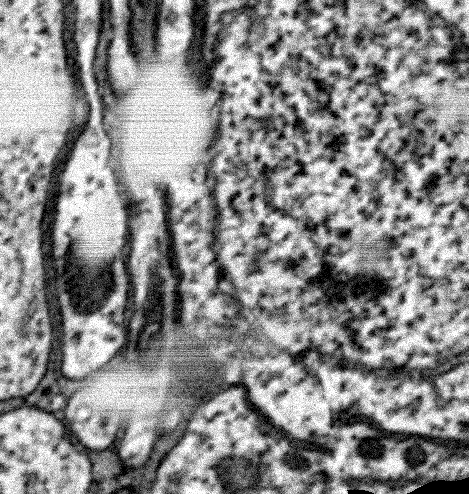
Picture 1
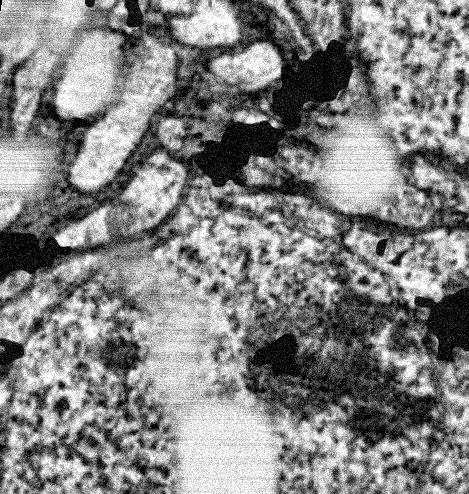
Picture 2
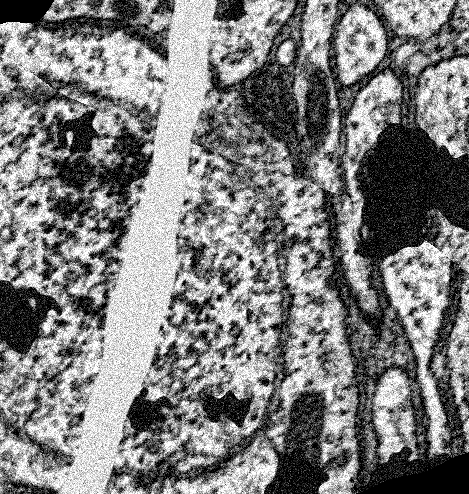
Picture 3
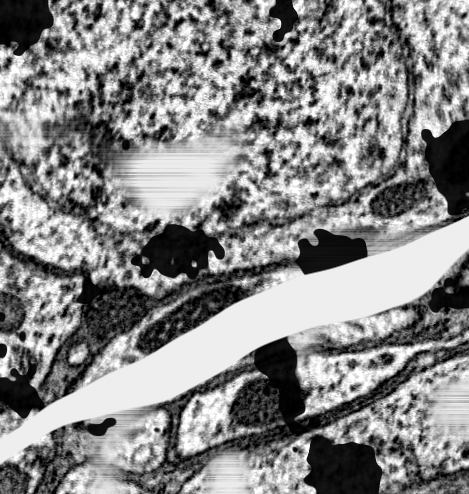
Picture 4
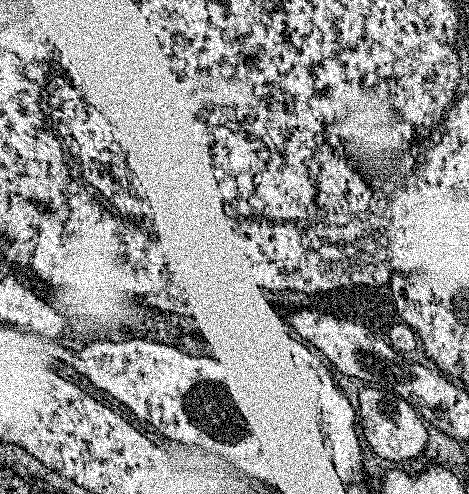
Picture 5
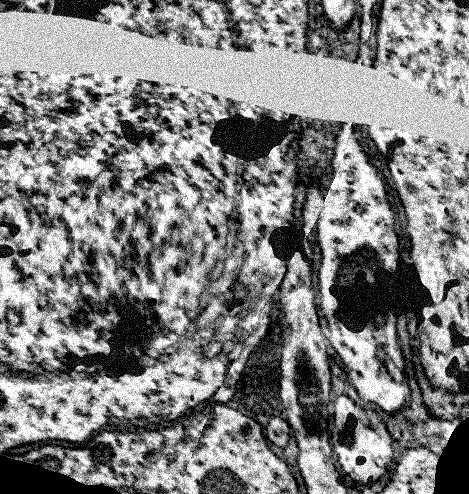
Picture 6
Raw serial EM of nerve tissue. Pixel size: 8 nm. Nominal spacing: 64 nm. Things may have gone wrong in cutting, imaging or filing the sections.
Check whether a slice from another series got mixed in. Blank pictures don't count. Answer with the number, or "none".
2

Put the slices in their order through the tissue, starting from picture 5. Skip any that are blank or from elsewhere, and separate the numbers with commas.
5, 6, 3, 1, 4

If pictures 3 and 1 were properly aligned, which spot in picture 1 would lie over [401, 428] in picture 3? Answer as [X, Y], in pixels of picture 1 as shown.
[118, 51]

